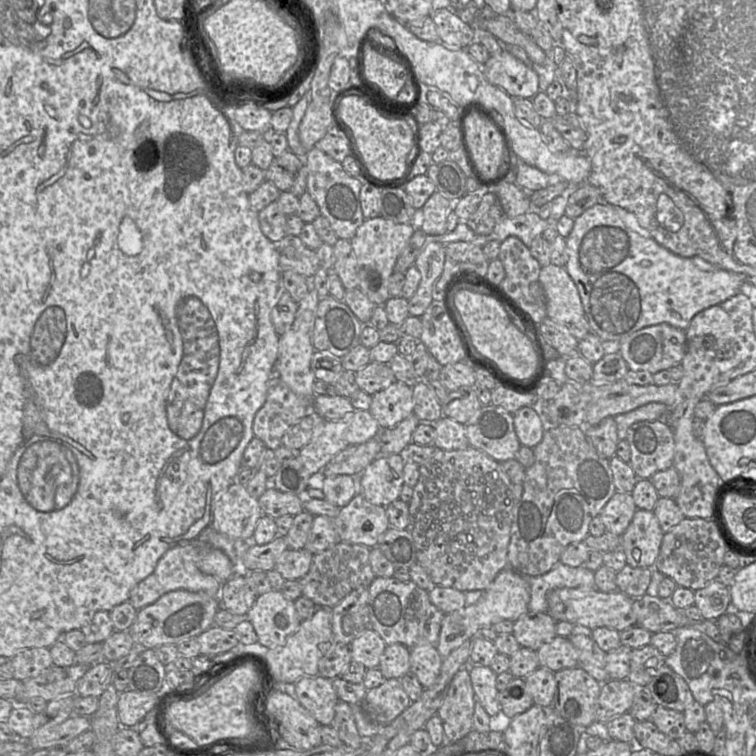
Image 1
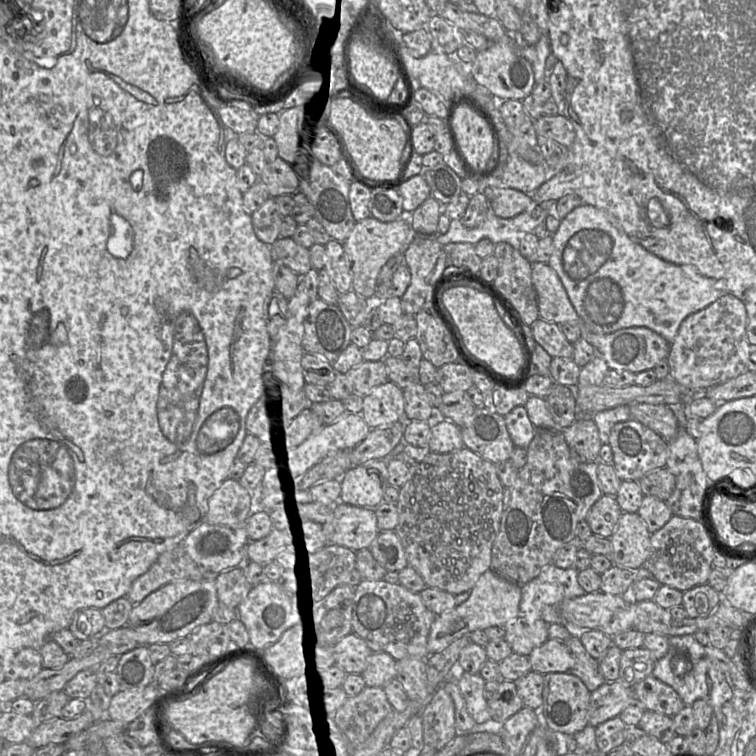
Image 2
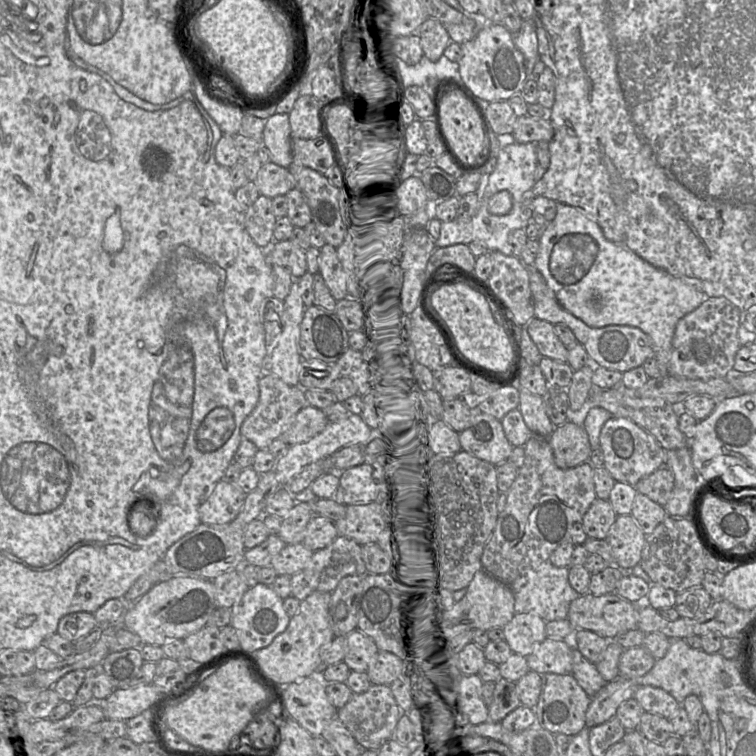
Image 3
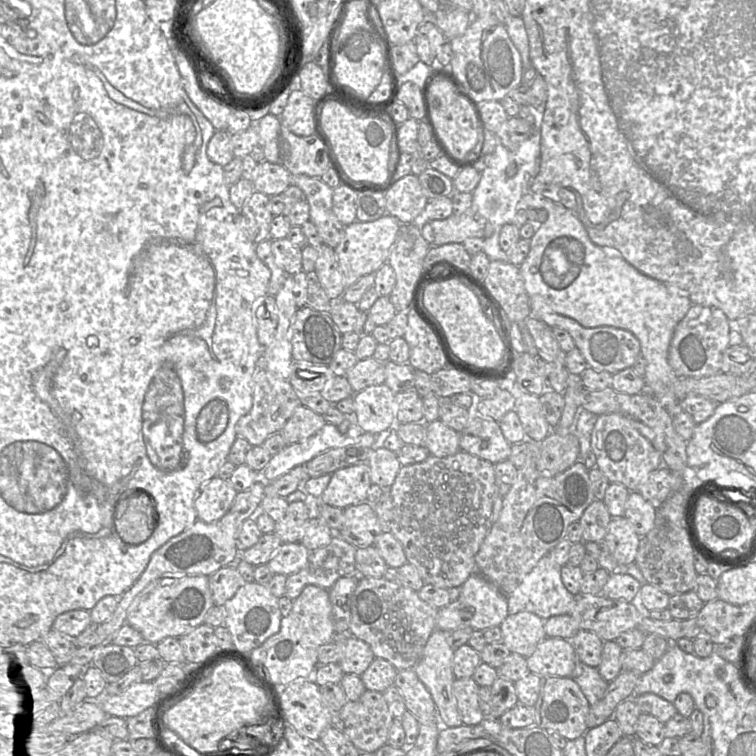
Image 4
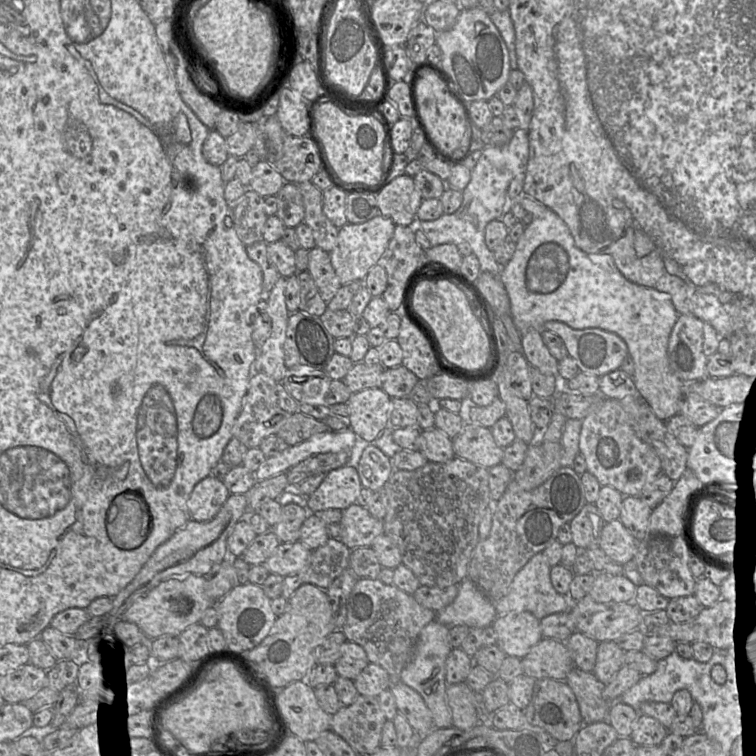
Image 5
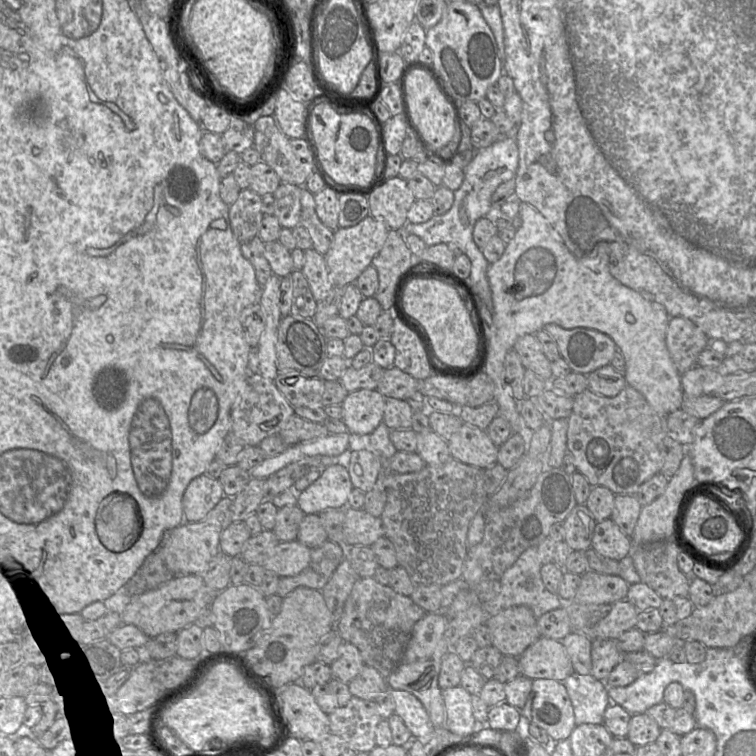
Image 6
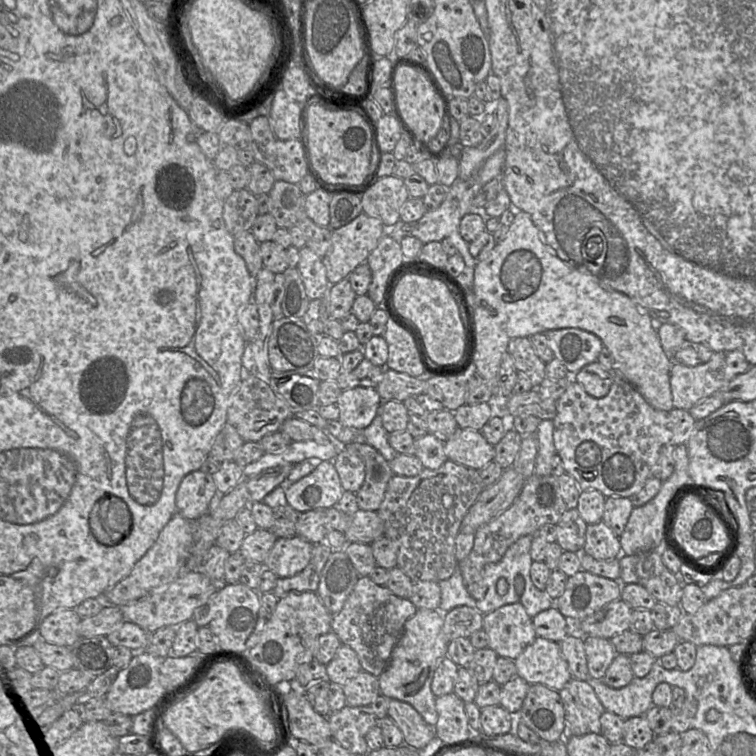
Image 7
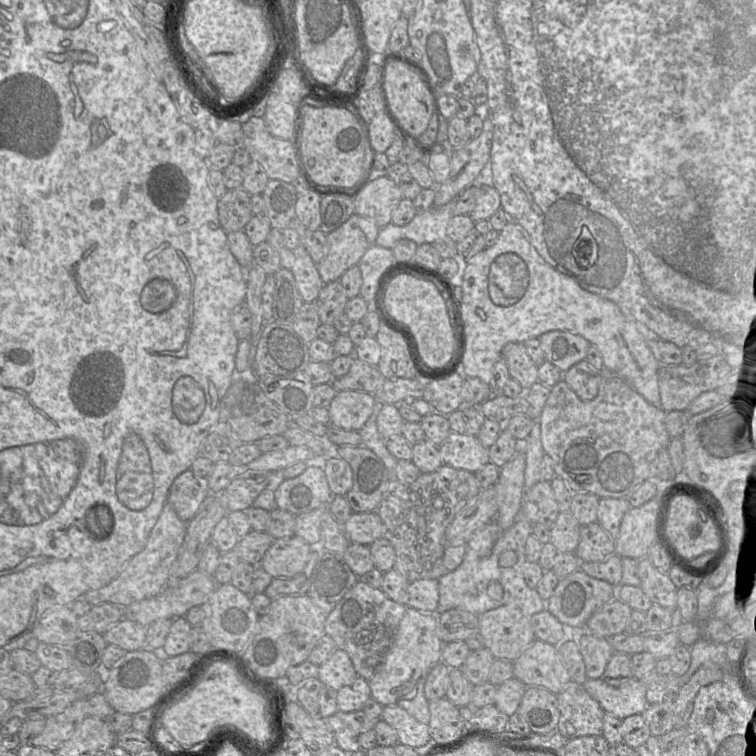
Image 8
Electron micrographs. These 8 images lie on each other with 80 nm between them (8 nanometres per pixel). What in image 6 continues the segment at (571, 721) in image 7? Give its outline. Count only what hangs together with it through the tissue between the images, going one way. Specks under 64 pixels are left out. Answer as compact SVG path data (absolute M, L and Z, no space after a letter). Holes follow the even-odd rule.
M573 671L562 683L573 706L576 726L603 724L605 710L611 704L605 682Z

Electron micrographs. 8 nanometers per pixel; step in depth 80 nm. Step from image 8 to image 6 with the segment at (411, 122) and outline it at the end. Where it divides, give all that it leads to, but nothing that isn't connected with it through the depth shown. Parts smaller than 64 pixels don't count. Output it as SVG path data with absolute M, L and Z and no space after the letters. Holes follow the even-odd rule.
M413 70L405 80L405 92L411 118L423 138L434 149L447 146L454 137L456 121L460 115L445 96L436 78L428 72Z

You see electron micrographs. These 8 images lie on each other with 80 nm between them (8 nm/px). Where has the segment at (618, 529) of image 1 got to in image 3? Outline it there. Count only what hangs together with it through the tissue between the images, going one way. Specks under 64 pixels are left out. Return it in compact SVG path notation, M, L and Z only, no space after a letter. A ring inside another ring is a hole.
M596 498L581 522L588 538L605 539L617 514L608 499Z

